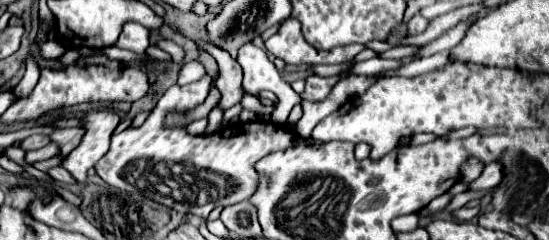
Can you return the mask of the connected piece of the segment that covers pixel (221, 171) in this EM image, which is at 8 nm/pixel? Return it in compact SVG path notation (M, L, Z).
M206 74L192 84L176 84L168 88L140 128L126 128L124 132L112 136L110 150L96 164L98 176L118 190L142 194L182 214L190 212L200 218L208 218L216 206L224 208L252 198L256 182L260 182L254 168L260 158L296 144L324 146L322 140L298 136L292 128L288 128L288 124L282 126L262 120L230 124L222 132L208 136L190 136L184 128L166 128L166 112L191 110L204 102L210 90L210 80L210 74Z

